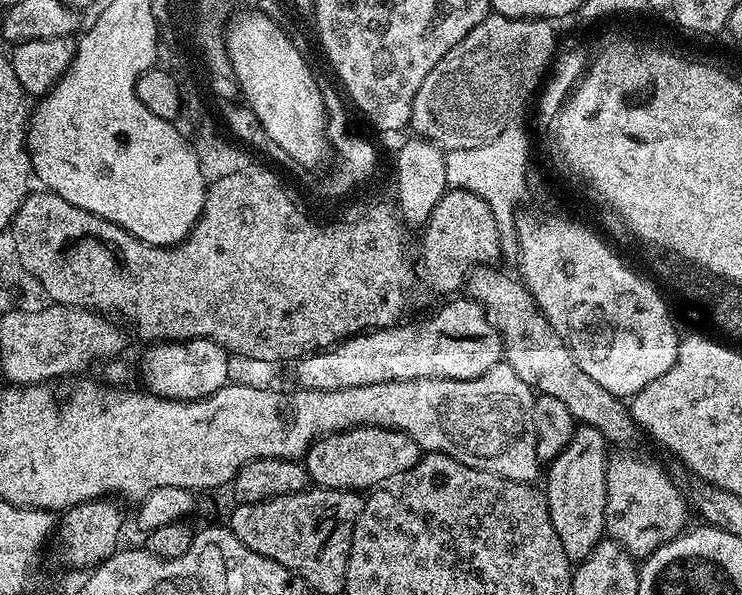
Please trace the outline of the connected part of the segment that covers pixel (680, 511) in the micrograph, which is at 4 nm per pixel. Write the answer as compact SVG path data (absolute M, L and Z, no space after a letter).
M616 451L608 456L604 527L607 535L619 542L633 558L647 558L654 550L658 550L658 546L670 542L685 531L687 524L684 523L690 515L690 505L685 499L685 493L680 488L676 489L675 482L664 473L664 468L658 461L651 460L648 456L639 456L636 452Z

